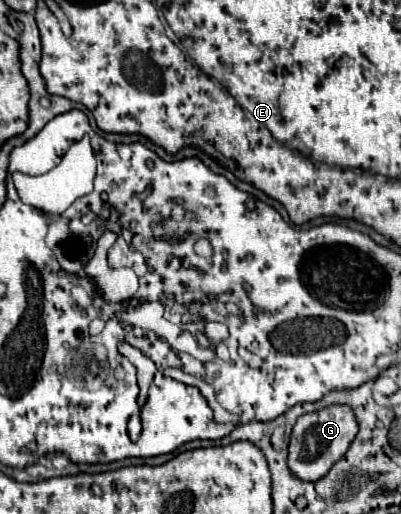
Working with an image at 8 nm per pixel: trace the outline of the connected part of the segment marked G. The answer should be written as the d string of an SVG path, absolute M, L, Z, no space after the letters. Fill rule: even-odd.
M331 404L319 412L303 414L291 432L289 462L287 462L291 472L303 480L323 478L329 472L329 468L347 452L357 432L359 432L359 424L355 412L347 404Z

